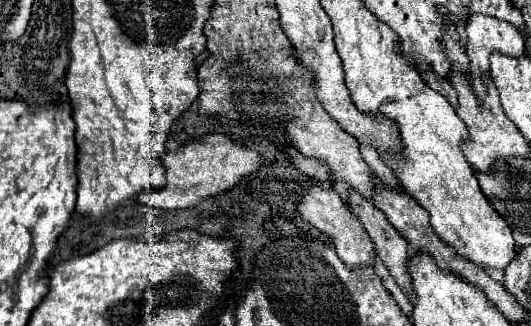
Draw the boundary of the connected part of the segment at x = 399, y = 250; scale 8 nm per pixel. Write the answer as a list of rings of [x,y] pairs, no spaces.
[[[355,190],[349,192],[349,208],[357,216],[357,220],[363,224],[365,232],[371,236],[377,256],[383,260],[383,264],[389,268],[391,276],[397,280],[399,288],[409,296],[409,300],[415,300],[415,294],[411,290],[411,278],[407,274],[407,242],[405,238],[389,224],[383,212],[379,212],[367,198],[359,196]]]

